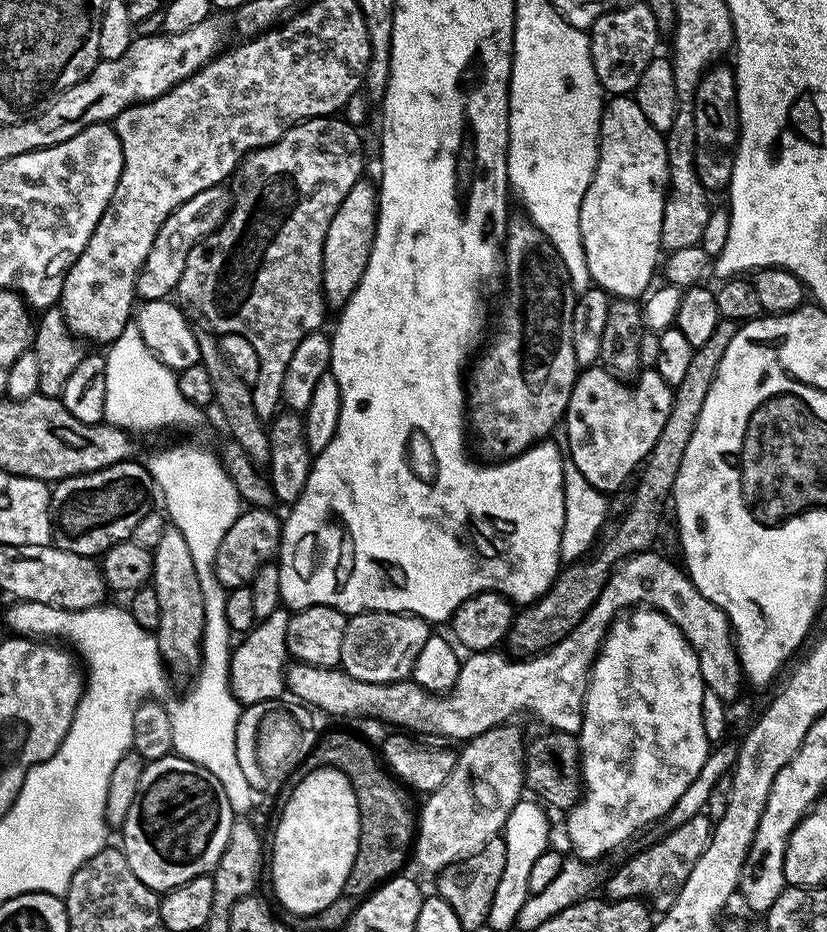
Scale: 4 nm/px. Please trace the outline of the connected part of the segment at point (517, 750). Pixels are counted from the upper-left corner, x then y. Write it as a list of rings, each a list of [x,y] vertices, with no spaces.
[[[512,722],[500,724],[467,741],[461,747],[464,749],[459,749],[450,778],[438,790],[427,793],[428,801],[418,812],[414,860],[431,874],[459,864],[482,850],[487,840],[497,839],[504,831],[506,818],[510,818],[510,810],[525,795],[526,739],[516,726]]]

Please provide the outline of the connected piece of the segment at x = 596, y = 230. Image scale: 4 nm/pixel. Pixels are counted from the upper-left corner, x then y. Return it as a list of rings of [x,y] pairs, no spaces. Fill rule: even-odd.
[[[618,96],[609,99],[603,105],[600,113],[600,147],[596,157],[596,169],[592,175],[590,186],[586,190],[586,194],[582,198],[582,206],[580,207],[580,237],[582,238],[582,246],[584,247],[584,257],[586,258],[586,266],[591,283],[608,293],[609,297],[619,298],[621,300],[633,300],[643,297],[645,293],[653,287],[652,275],[657,275],[658,261],[662,256],[660,246],[660,235],[662,234],[662,214],[664,213],[664,198],[668,186],[668,146],[665,137],[654,126],[650,126],[646,114],[642,114],[642,110],[638,110],[635,99],[628,96]]]

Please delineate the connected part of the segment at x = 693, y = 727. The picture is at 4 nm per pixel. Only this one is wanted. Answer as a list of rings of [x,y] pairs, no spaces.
[[[637,606],[612,623],[588,673],[584,721],[578,733],[582,795],[567,816],[568,840],[579,859],[597,862],[610,855],[647,824],[663,821],[678,798],[686,794],[710,751],[702,726],[705,691],[698,658],[670,618],[655,608]]]

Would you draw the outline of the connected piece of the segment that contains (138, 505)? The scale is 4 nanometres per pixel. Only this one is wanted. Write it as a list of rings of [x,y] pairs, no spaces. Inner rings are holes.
[[[135,459],[124,460],[102,470],[55,481],[50,507],[52,543],[57,548],[70,550],[70,554],[100,558],[118,542],[132,538],[134,526],[154,510],[153,478],[143,463],[136,463]]]

